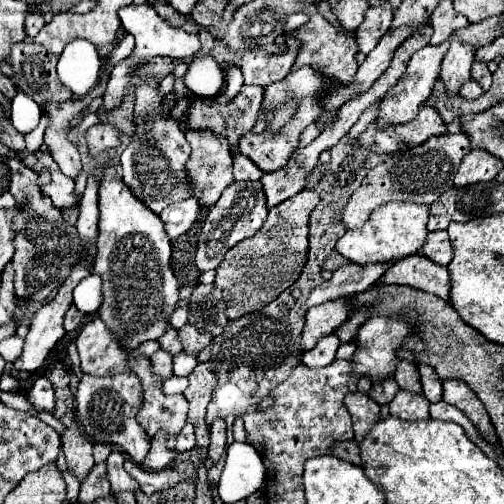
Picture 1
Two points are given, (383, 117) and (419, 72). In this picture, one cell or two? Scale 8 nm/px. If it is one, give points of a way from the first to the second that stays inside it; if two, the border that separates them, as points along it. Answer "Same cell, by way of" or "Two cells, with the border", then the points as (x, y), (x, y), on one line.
Same cell, by way of (426, 81)

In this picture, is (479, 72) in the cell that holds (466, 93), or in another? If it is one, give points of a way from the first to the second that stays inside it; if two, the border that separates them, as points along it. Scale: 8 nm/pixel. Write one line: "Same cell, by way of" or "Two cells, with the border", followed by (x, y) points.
Two cells, with the border (470, 78), (473, 78), (475, 81), (477, 81), (477, 83), (484, 89), (484, 92)

